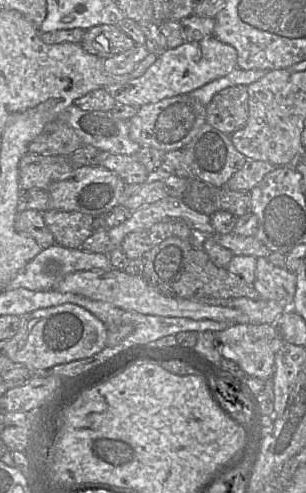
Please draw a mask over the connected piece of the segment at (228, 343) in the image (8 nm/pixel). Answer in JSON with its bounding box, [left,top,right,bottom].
[214,324,285,380]

